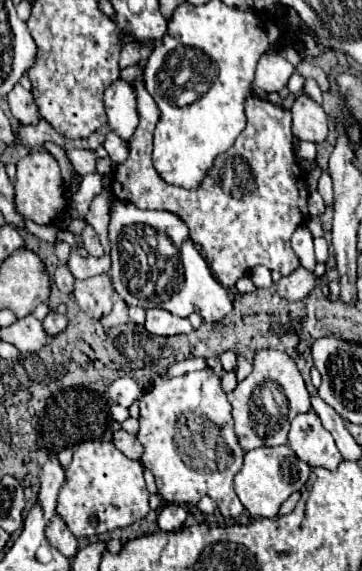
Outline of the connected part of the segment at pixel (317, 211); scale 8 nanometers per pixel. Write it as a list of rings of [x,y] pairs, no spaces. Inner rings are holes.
[[[315,191],[309,194],[308,212],[310,216],[320,216],[326,210],[326,205],[321,195]]]

